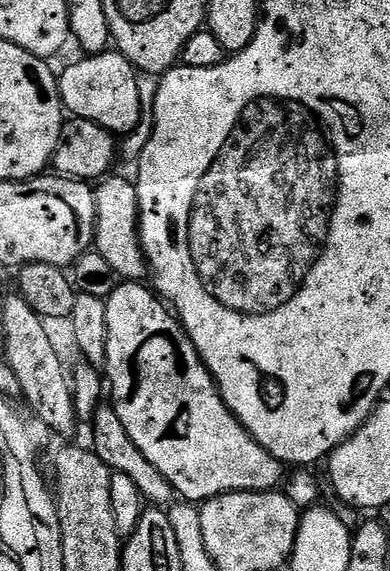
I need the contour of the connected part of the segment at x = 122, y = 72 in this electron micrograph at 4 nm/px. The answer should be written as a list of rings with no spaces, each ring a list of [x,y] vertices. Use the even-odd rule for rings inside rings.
[[[105,49],[85,54],[58,75],[60,99],[69,116],[94,121],[117,137],[128,135],[146,115],[146,99],[140,96],[140,79],[135,67],[121,51]]]

